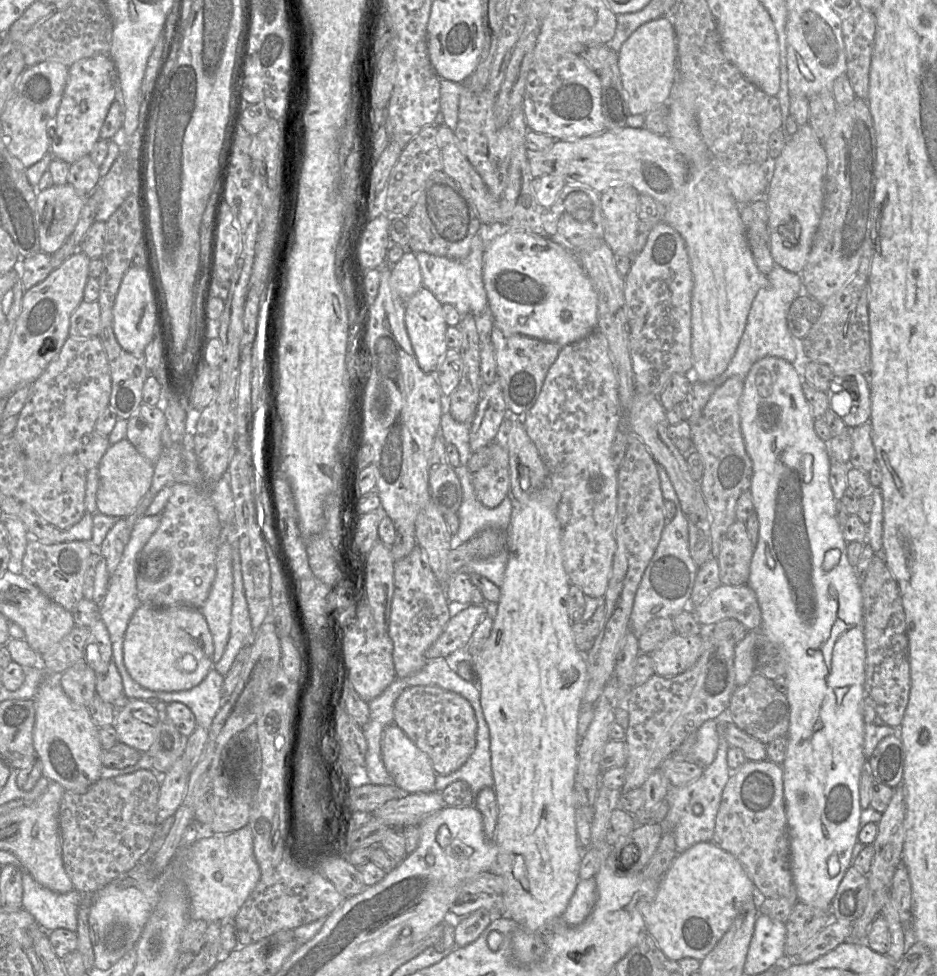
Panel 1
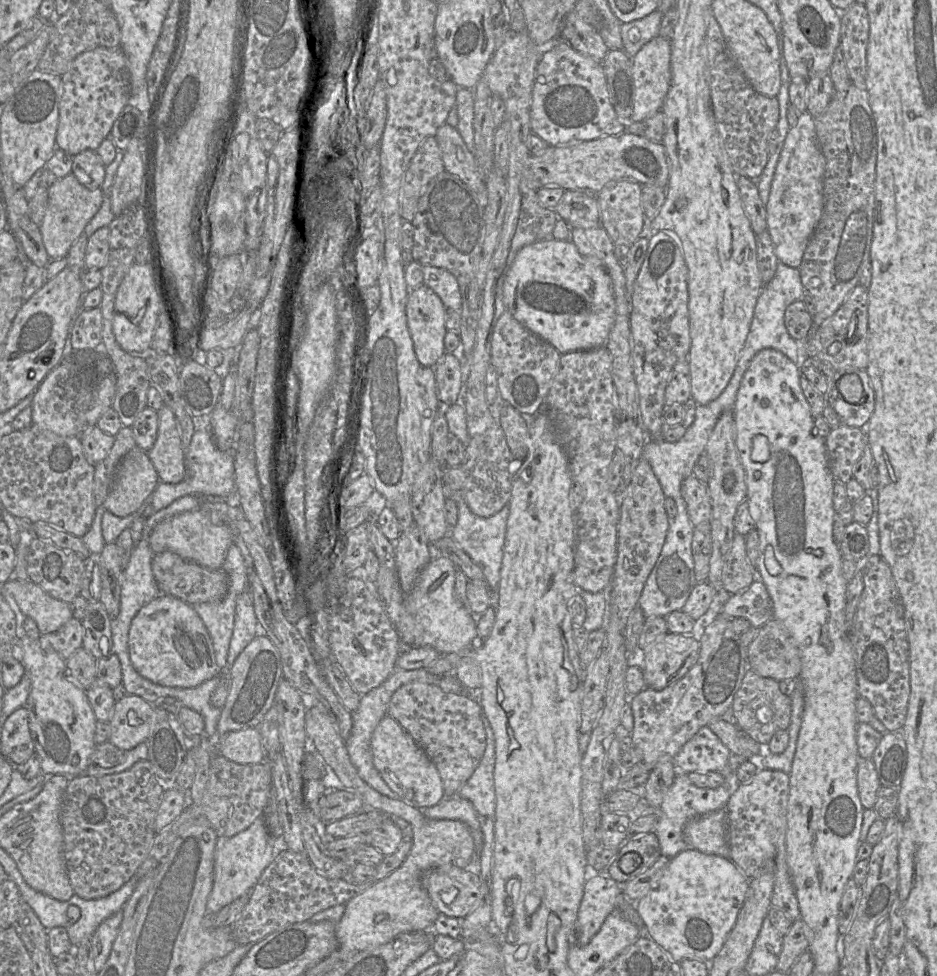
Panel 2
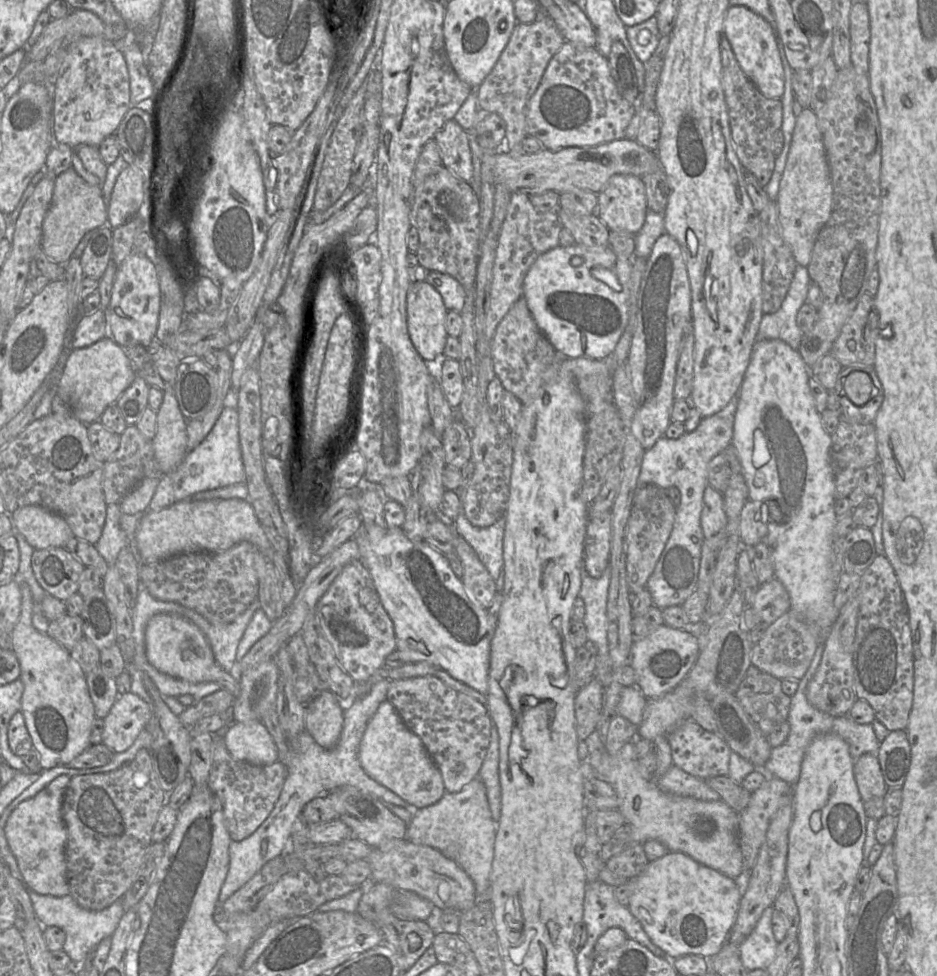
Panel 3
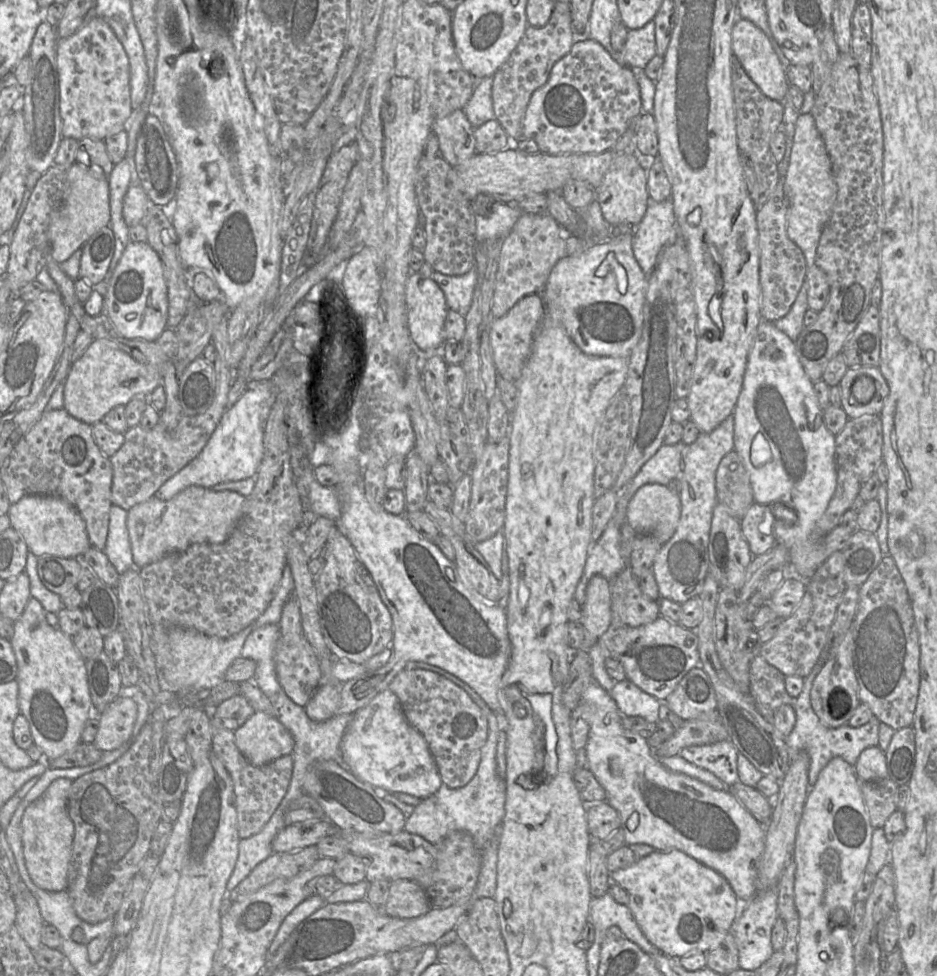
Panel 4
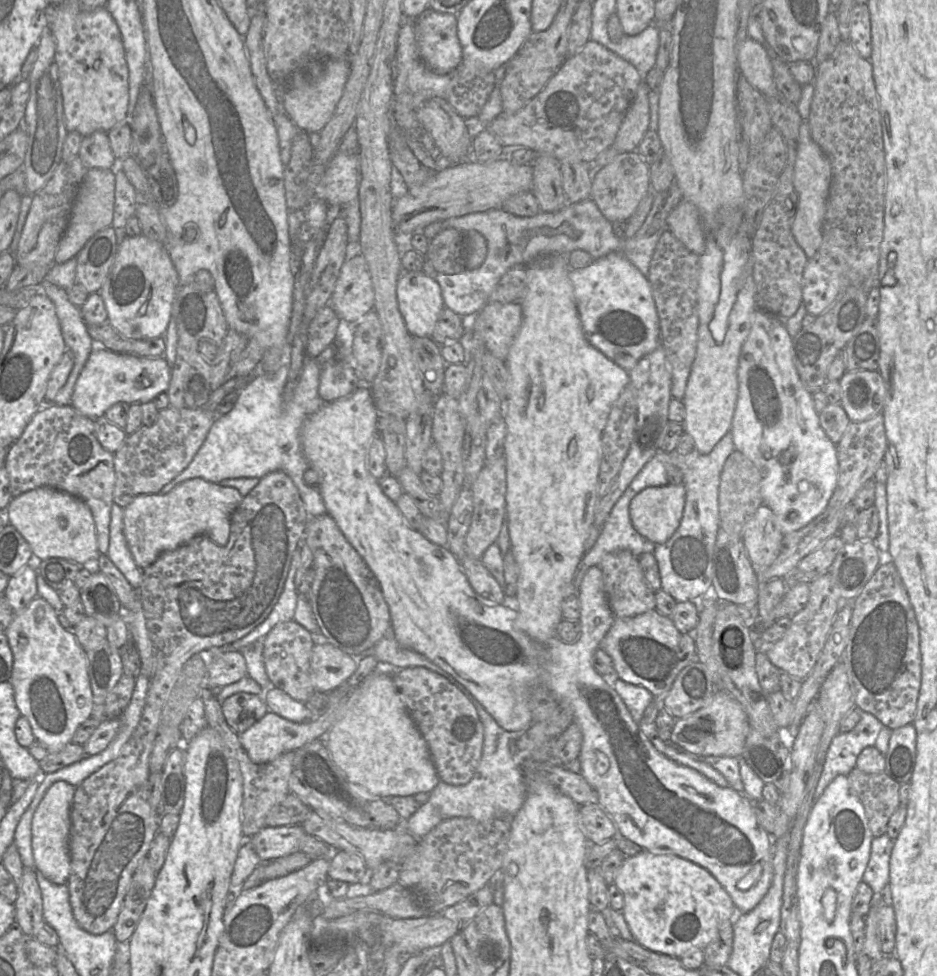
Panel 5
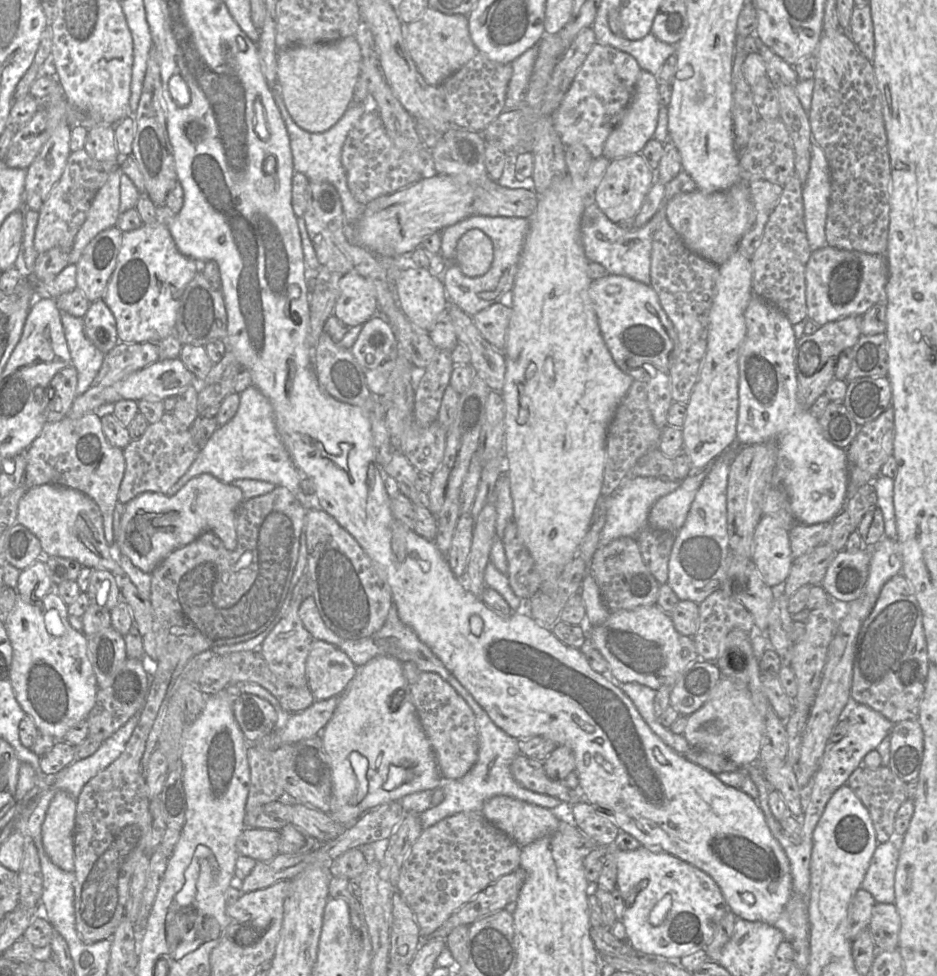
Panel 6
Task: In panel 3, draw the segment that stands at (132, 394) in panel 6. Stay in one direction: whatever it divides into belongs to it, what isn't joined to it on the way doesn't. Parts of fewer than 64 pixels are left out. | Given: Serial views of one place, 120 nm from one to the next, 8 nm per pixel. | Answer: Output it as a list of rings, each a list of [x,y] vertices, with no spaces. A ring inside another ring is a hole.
[[[105,336],[90,346],[72,349],[56,383],[55,394],[70,408],[73,416],[88,425],[99,421],[104,410],[116,404],[136,376],[135,368],[123,348],[110,336]]]

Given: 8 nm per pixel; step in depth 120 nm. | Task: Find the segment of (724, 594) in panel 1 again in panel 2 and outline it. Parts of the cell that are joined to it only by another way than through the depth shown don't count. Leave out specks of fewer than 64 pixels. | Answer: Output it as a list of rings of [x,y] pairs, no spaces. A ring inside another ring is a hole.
[[[756,579],[744,592],[731,594],[720,614],[742,617],[750,622],[751,627],[762,627],[773,619],[773,605],[766,586]]]

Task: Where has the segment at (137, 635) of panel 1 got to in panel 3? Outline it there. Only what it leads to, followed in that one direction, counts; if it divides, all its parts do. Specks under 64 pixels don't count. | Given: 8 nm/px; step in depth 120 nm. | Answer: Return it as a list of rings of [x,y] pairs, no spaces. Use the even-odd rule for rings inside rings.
[[[161,613],[150,618],[145,630],[145,653],[148,662],[162,673],[191,683],[216,682],[234,697],[240,692],[239,681],[217,664],[203,632],[178,614]]]

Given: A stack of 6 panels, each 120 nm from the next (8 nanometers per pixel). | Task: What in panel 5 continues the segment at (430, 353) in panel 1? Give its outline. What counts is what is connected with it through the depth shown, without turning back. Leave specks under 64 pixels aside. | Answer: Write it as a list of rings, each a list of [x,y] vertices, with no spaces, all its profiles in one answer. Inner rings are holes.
[[[403,271],[397,283],[397,299],[412,336],[431,337],[444,307],[439,284],[422,271]]]

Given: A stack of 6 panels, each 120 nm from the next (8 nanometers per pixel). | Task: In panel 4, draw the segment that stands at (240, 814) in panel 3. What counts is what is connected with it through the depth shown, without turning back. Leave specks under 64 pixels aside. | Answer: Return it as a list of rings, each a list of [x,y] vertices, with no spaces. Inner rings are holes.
[[[211,725],[211,741],[212,753],[223,763],[233,781],[239,838],[249,838],[264,827],[284,798],[292,778],[293,758],[285,755],[263,766],[254,766],[236,746],[234,731],[214,725]]]

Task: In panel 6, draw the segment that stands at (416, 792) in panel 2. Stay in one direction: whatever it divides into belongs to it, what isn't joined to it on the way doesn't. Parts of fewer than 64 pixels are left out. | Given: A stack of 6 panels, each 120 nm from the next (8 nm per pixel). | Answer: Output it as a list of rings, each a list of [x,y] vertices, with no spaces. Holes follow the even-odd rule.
[[[377,656],[358,667],[355,677],[340,695],[338,706],[320,738],[332,769],[332,798],[328,814],[341,826],[351,827],[367,811],[391,801],[400,801],[412,793],[435,790],[441,782],[434,751],[411,701],[403,663],[393,657]],[[398,690],[407,693],[400,695]]]

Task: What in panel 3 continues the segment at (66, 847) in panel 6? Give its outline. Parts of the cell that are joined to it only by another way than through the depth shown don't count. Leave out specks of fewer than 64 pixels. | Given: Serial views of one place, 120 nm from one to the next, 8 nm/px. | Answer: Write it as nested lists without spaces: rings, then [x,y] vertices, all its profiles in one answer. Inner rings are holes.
[[[60,775],[35,797],[20,803],[4,827],[8,845],[28,886],[37,894],[64,897],[70,894],[65,849],[67,831],[63,821],[63,800],[72,777]]]

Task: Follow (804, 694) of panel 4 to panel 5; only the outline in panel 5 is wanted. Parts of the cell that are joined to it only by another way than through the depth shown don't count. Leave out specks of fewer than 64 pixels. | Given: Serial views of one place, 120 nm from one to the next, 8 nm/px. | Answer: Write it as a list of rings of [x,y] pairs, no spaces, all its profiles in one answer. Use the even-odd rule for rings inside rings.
[[[861,712],[857,725],[849,732],[838,733],[826,753],[823,770],[813,800],[817,801],[826,787],[839,775],[847,776],[856,767],[858,755],[864,748],[874,746],[884,726],[875,716]]]

